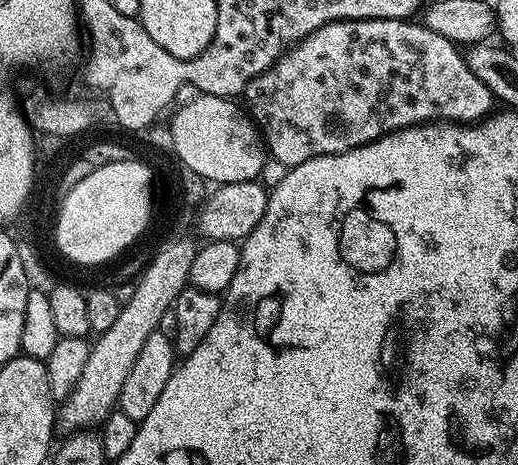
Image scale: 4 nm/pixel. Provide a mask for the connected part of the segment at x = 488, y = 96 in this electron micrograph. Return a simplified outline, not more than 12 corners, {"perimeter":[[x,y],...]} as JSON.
{"perimeter":[[413,19],[337,20],[248,82],[286,164],[496,108]]}

